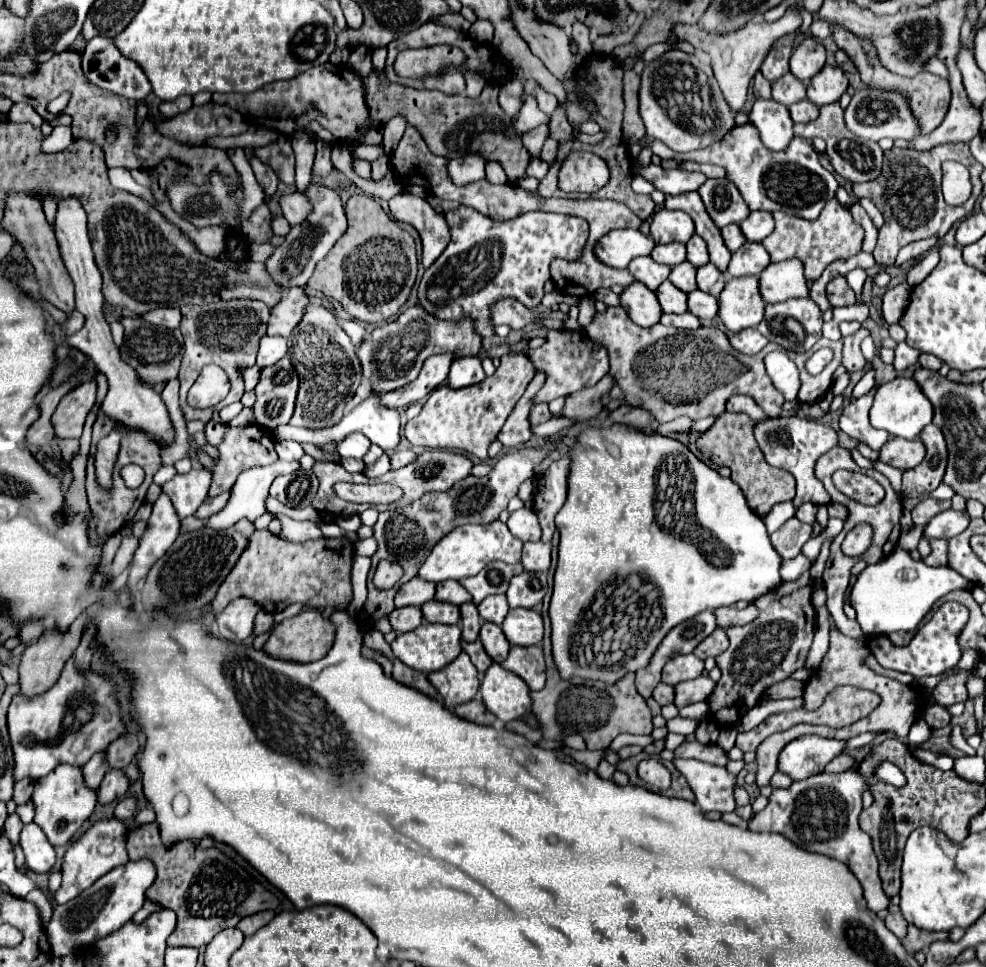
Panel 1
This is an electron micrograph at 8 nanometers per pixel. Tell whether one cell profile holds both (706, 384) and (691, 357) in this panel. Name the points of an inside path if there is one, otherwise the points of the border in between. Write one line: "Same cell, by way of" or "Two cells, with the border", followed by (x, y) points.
Same cell, by way of (700, 371)

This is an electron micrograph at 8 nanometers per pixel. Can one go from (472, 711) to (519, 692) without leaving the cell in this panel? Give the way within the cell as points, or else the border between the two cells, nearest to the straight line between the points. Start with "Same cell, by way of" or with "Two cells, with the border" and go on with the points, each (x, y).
Two cells, with the border (478, 696), (479, 699), (482, 699), (484, 706), (498, 719), (498, 722)

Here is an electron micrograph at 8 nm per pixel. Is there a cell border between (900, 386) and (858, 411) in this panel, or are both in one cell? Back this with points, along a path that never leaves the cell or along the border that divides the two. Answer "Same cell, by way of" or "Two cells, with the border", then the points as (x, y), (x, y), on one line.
Two cells, with the border (875, 391), (873, 397), (873, 404), (869, 413), (870, 422), (876, 428), (889, 432), (891, 434), (891, 437)

